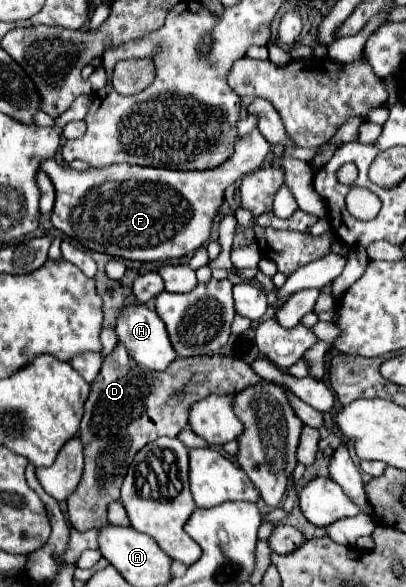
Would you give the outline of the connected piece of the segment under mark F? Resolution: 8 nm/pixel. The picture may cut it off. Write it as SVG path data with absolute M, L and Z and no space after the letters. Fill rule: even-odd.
M254 128L238 140L236 152L230 160L214 170L202 172L180 172L134 164L114 164L76 172L70 166L46 160L42 170L50 176L56 188L52 224L80 246L114 258L136 262L180 260L182 256L202 248L210 238L212 222L220 212L226 188L238 178L258 170L268 154L270 144L258 128Z

